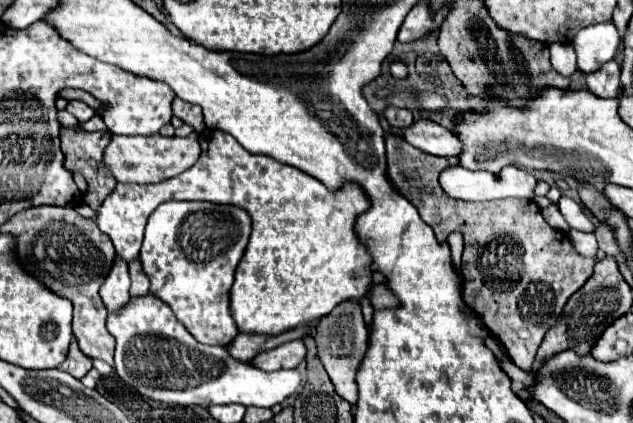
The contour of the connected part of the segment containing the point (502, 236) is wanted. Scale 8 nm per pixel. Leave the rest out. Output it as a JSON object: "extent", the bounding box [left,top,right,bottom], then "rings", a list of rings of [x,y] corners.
{"extent":[386,136,594,370],"rings":[[[398,136],[386,138],[386,176],[390,184],[418,208],[420,218],[434,230],[438,242],[444,242],[452,230],[458,230],[464,236],[464,254],[462,254],[462,272],[464,272],[464,302],[482,316],[486,330],[502,342],[508,358],[522,370],[530,370],[534,364],[536,350],[548,332],[556,324],[568,298],[580,290],[580,286],[590,278],[594,268],[594,258],[580,256],[566,232],[552,230],[540,214],[540,208],[532,200],[506,198],[496,202],[464,202],[450,198],[440,190],[438,176],[450,166],[458,166],[458,158],[440,158],[426,154],[408,142],[402,142]]]}

